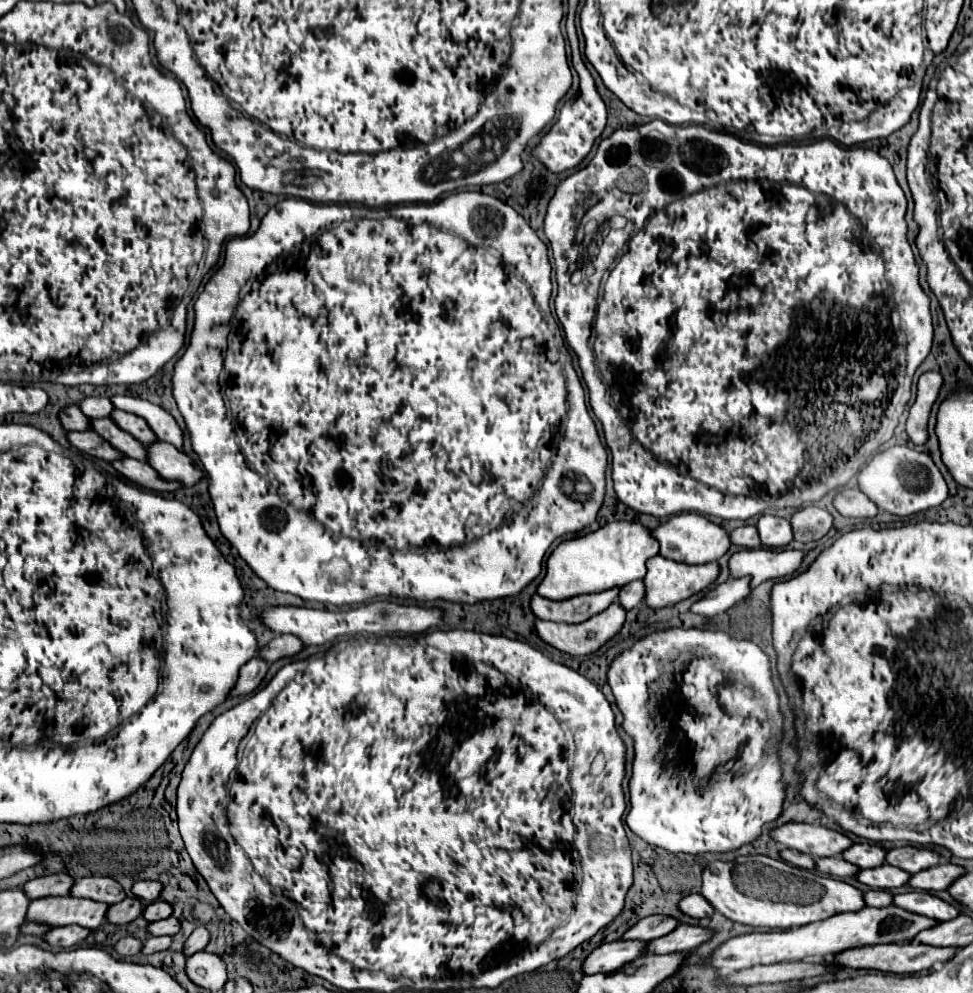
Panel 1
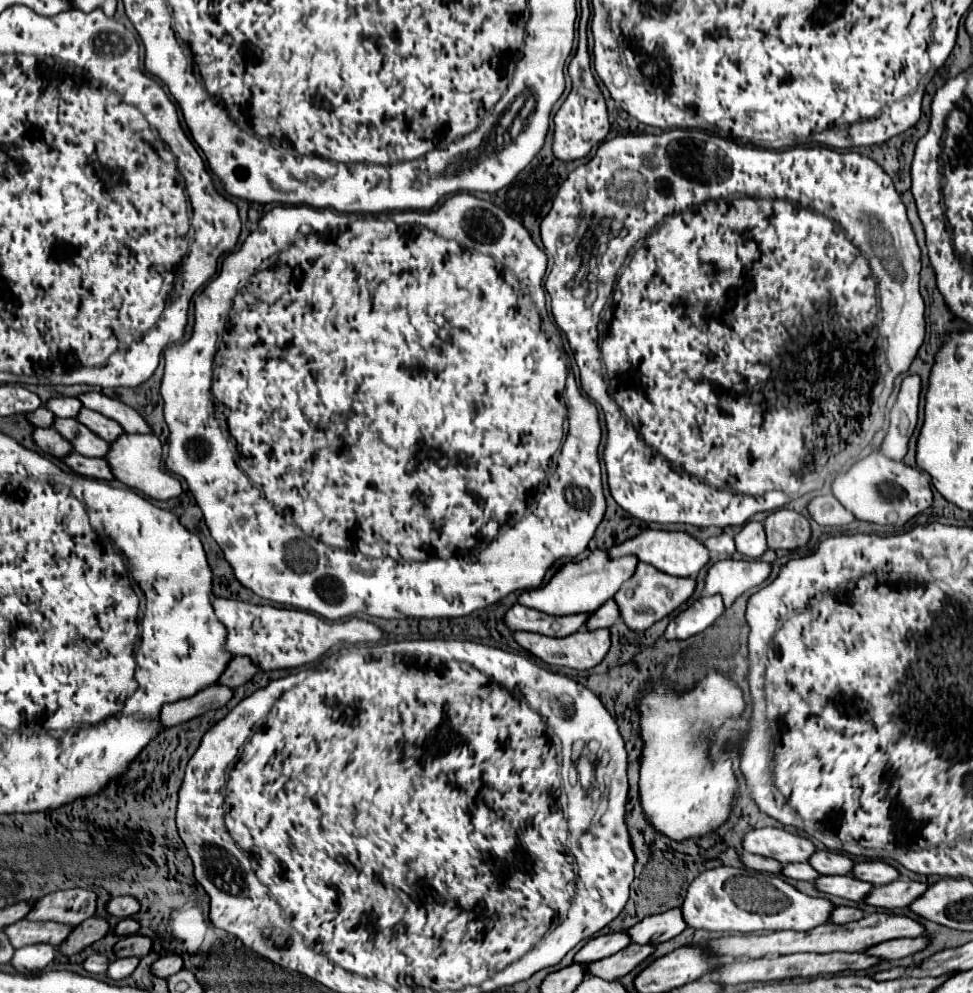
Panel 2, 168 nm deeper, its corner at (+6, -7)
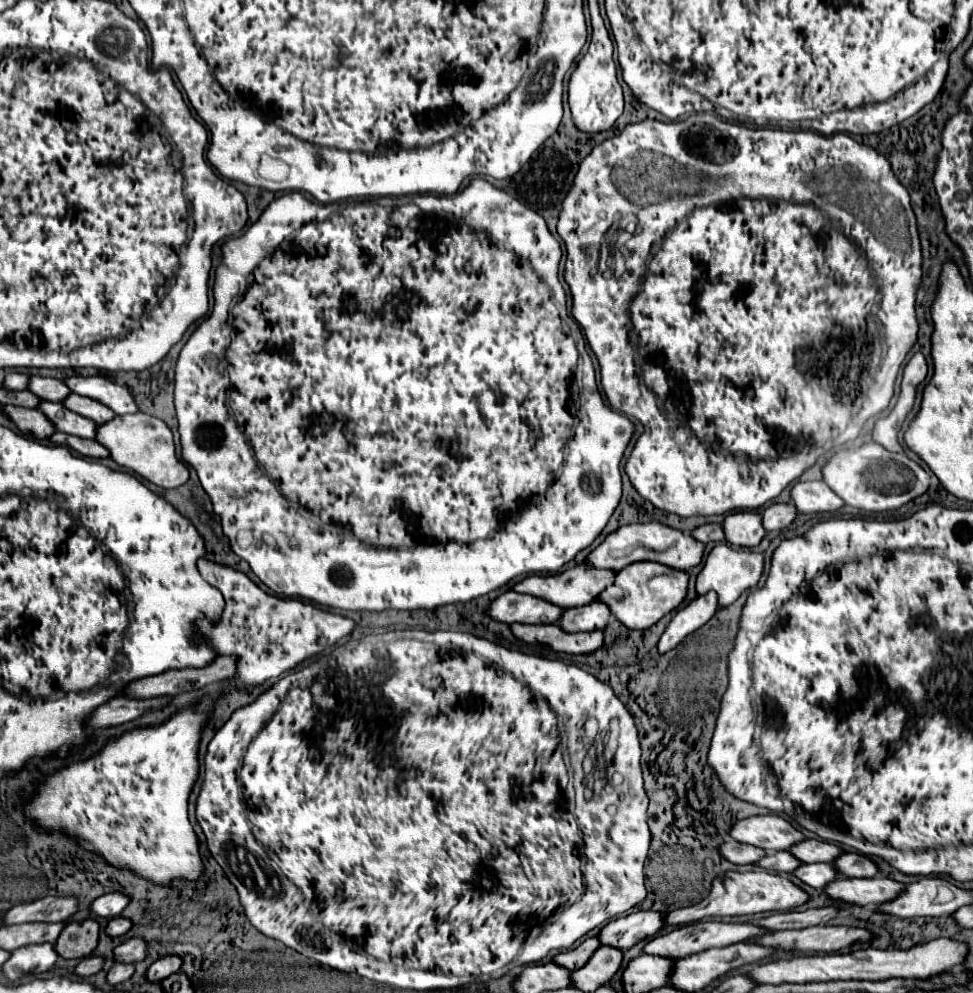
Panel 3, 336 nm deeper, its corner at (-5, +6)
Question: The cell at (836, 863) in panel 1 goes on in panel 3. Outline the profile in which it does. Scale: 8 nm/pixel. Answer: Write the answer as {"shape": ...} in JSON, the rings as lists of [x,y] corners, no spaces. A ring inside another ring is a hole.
{"shape":[[[776,851],[776,853],[770,853],[768,857],[760,859],[760,863],[756,863],[756,865],[764,867],[766,871],[792,873],[792,871],[796,871],[800,867],[800,859],[790,855],[790,851]]]}

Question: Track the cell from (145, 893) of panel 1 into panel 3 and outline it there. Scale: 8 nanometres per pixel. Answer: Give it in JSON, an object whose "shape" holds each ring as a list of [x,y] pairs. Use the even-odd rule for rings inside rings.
{"shape":[[[112,891],[112,893],[98,897],[92,903],[92,911],[98,917],[118,917],[124,911],[124,907],[128,907],[128,903],[130,903],[130,895],[120,893],[120,891]]]}

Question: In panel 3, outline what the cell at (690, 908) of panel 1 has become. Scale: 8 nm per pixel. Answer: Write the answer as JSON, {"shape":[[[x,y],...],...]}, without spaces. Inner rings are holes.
{"shape":[[[636,911],[626,917],[612,919],[600,931],[600,941],[602,945],[612,945],[626,951],[638,941],[658,935],[658,931],[666,925],[664,917],[666,913],[662,911]]]}

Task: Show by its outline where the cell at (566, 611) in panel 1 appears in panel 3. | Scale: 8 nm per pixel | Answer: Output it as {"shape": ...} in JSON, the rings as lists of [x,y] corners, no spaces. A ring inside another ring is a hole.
{"shape":[[[516,591],[502,593],[488,609],[488,615],[496,621],[512,623],[558,623],[566,609],[552,605],[544,599],[532,595],[522,595]]]}

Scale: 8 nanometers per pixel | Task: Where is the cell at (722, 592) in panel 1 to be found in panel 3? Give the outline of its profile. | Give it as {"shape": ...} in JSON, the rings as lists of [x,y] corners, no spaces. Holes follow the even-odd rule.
{"shape":[[[708,591],[704,595],[698,595],[692,603],[688,603],[686,607],[682,607],[674,615],[674,619],[668,625],[668,629],[660,637],[658,651],[660,653],[666,653],[670,649],[674,649],[686,635],[694,633],[704,623],[708,623],[710,617],[716,611],[718,611],[718,595],[714,591]]]}

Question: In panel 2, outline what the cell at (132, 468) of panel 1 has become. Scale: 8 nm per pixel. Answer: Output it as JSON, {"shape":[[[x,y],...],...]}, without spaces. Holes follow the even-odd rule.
{"shape":[[[69,452],[67,456],[61,458],[61,462],[67,468],[71,468],[71,472],[75,472],[75,474],[97,478],[97,480],[113,480],[111,468],[103,458],[87,458],[77,452]]]}

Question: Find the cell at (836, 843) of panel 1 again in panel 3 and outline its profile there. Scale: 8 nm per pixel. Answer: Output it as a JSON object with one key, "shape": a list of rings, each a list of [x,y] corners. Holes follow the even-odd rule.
{"shape":[[[780,815],[746,817],[742,821],[736,821],[730,835],[740,843],[756,845],[756,847],[762,847],[766,851],[790,849],[792,845],[806,839],[806,835],[802,831],[792,827]]]}

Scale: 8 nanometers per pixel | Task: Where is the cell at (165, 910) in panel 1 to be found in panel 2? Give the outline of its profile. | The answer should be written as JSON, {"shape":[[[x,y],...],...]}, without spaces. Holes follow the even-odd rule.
{"shape":[[[127,918],[127,920],[121,920],[121,922],[115,926],[113,934],[115,934],[115,936],[129,936],[129,934],[135,934],[135,932],[137,932],[137,926],[139,926],[137,920]]]}

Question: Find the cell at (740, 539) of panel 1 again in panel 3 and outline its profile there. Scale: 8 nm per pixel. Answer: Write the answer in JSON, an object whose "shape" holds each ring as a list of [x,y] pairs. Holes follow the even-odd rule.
{"shape":[[[708,523],[708,525],[702,525],[698,529],[692,531],[692,535],[704,543],[722,543],[726,541],[726,535],[724,535],[724,529],[720,523]]]}

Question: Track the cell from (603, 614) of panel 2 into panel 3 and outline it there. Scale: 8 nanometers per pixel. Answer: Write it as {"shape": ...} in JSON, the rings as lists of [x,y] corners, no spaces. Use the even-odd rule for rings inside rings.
{"shape":[[[594,601],[592,605],[584,605],[580,609],[566,609],[558,625],[562,625],[562,629],[568,631],[594,631],[604,629],[610,617],[612,617],[610,607],[602,601]]]}

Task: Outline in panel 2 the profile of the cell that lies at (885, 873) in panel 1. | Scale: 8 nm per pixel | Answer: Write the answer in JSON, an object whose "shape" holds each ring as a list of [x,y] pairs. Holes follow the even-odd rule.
{"shape":[[[819,876],[813,884],[819,892],[841,896],[855,902],[861,902],[873,888],[869,882],[859,882],[853,876]]]}

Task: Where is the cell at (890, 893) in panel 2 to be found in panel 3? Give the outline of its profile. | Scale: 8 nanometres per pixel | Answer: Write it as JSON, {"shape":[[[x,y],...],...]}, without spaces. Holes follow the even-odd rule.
{"shape":[[[872,877],[872,879],[838,879],[832,885],[826,885],[826,893],[832,899],[840,899],[844,903],[858,905],[882,905],[884,901],[892,901],[900,893],[904,893],[906,885],[888,877]]]}

